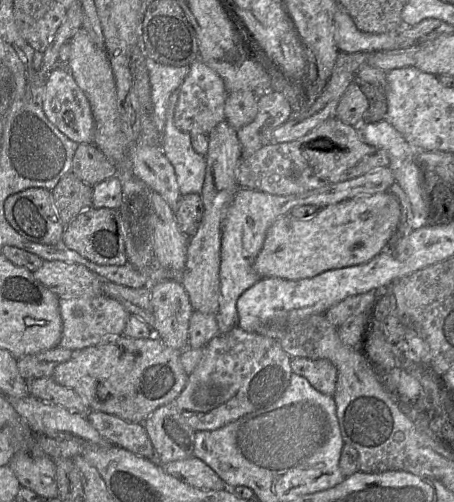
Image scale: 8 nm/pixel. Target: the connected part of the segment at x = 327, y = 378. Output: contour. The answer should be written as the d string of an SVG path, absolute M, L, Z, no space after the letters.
M292 359L292 372L298 374L313 386L317 391L333 396L336 389L337 369L327 359Z

